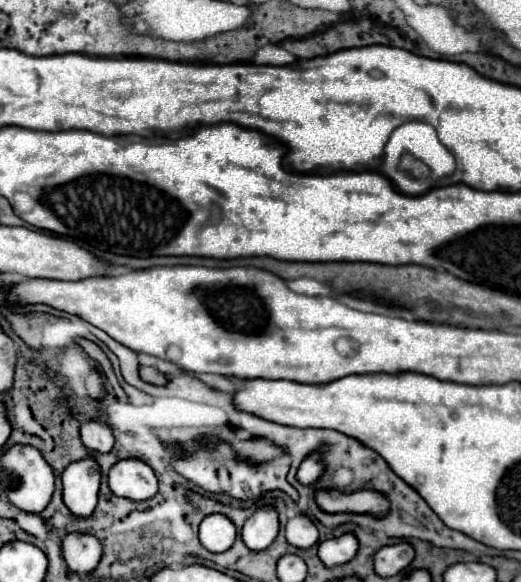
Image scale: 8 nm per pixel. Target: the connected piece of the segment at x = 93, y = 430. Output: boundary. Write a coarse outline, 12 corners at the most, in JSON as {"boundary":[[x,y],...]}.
{"boundary":[[82,424],[82,444],[106,454],[114,446],[106,424]]}

